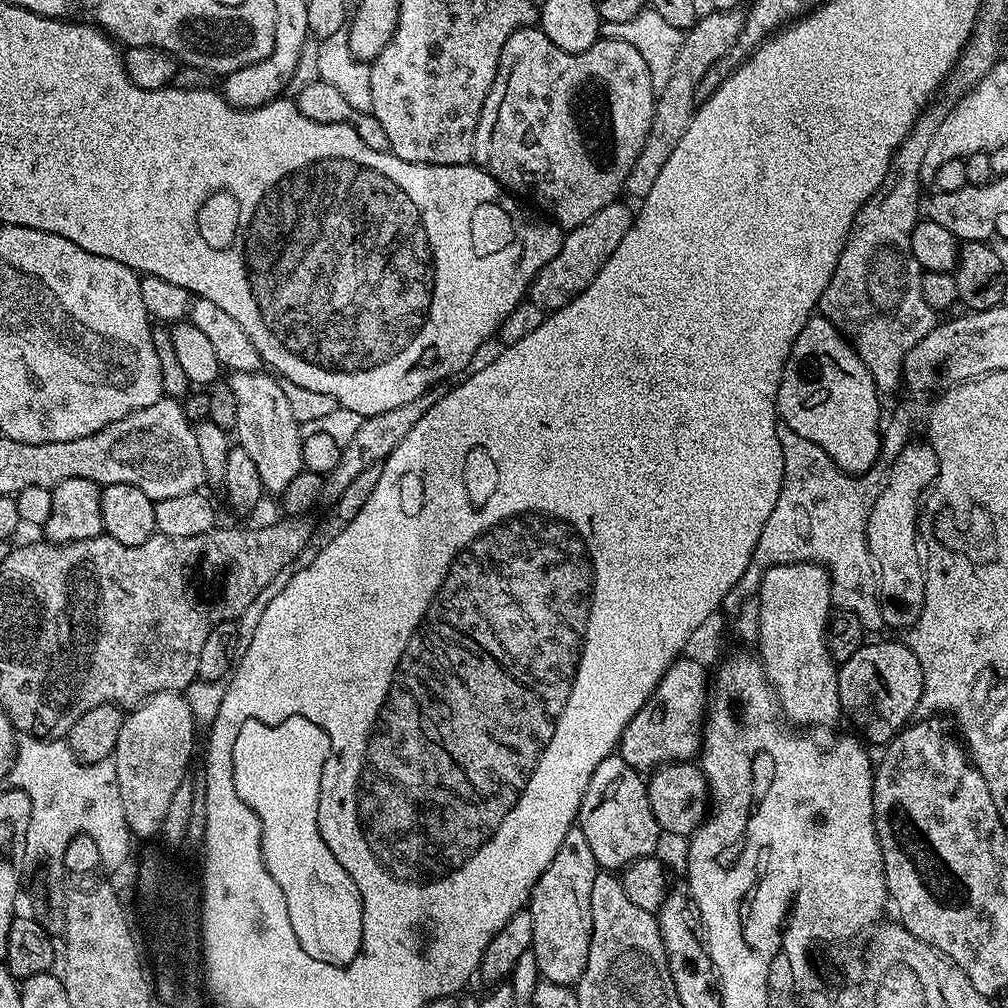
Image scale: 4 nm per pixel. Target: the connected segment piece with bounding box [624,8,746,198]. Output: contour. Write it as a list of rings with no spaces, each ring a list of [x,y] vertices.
[[[735,8],[725,12],[712,10],[709,13],[709,16],[701,15],[695,26],[683,33],[678,58],[674,58],[674,70],[670,70],[670,79],[666,81],[666,86],[659,88],[656,93],[650,134],[646,134],[642,154],[638,154],[624,183],[624,192],[627,195],[642,198],[650,190],[650,186],[654,186],[654,181],[662,171],[662,166],[666,166],[670,154],[674,154],[674,146],[678,146],[682,134],[686,134],[690,126],[692,116],[698,107],[696,91],[699,83],[702,82],[702,78],[712,65],[727,55],[743,28],[746,13],[744,8]]]

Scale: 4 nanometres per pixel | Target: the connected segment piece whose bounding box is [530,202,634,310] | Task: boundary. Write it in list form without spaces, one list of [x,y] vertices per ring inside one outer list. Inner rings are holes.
[[[620,203],[602,206],[602,210],[598,210],[594,218],[582,222],[582,226],[567,229],[558,254],[550,258],[550,262],[546,262],[546,266],[542,266],[534,278],[530,289],[531,303],[545,310],[555,310],[569,304],[579,292],[590,286],[590,282],[594,282],[598,270],[606,266],[606,258],[610,258],[618,242],[626,238],[626,230],[630,230],[634,219],[633,209]]]

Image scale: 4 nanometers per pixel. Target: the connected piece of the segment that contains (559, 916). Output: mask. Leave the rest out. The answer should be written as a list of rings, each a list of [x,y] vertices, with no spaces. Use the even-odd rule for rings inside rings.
[[[579,826],[566,834],[554,862],[546,866],[542,878],[532,887],[526,910],[534,918],[534,938],[530,951],[538,962],[541,977],[555,984],[575,985],[586,970],[592,937],[592,911],[590,886],[594,882],[598,865],[590,851],[590,842]]]

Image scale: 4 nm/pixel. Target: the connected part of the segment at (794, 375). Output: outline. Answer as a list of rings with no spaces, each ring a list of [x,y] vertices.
[[[814,314],[802,326],[802,334],[794,342],[784,367],[784,373],[776,395],[776,411],[779,419],[794,434],[802,434],[814,446],[823,450],[843,472],[864,474],[882,456],[882,420],[880,424],[880,401],[882,396],[876,391],[874,378],[862,362],[856,349],[848,343],[840,329],[831,324],[825,316]]]

